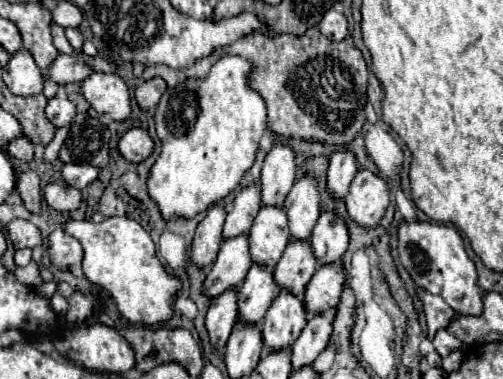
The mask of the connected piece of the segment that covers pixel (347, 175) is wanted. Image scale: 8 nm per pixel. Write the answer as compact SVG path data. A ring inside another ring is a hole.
M340 149L330 157L330 165L326 171L326 191L334 199L344 199L348 193L348 187L358 173L356 159L346 151Z

